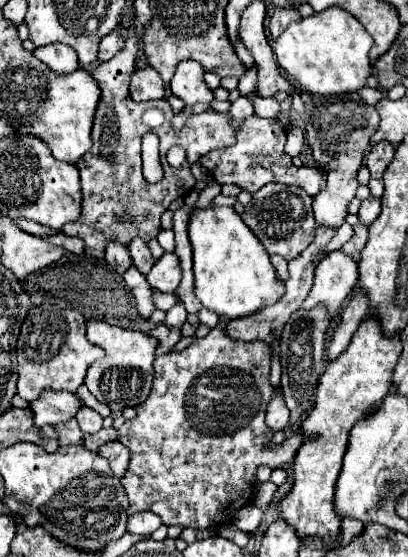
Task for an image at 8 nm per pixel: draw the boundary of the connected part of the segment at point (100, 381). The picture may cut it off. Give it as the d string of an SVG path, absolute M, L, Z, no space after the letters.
M88 321L86 329L88 341L102 347L106 351L106 357L92 363L88 369L84 385L90 389L90 393L104 405L108 405L112 411L122 411L124 407L136 407L142 401L148 399L152 381L154 381L154 351L158 347L158 339L150 337L142 331L112 327L104 321Z

